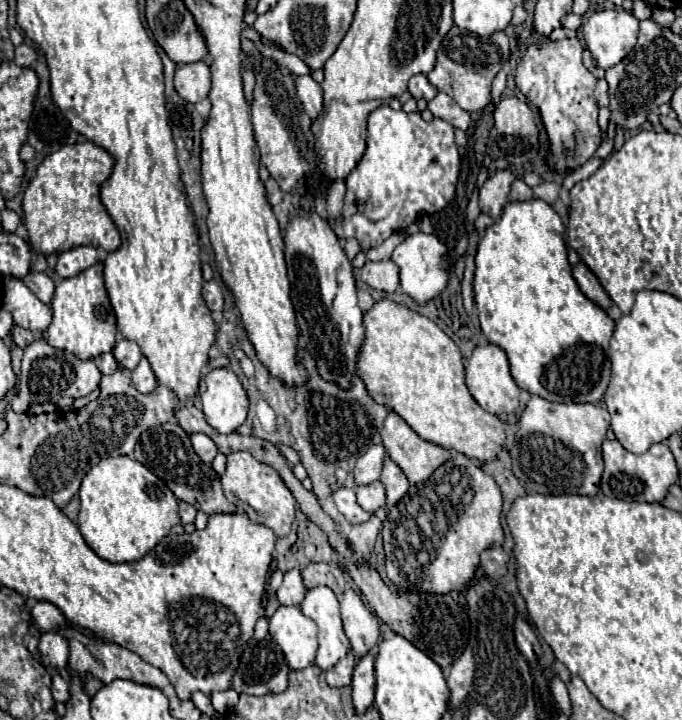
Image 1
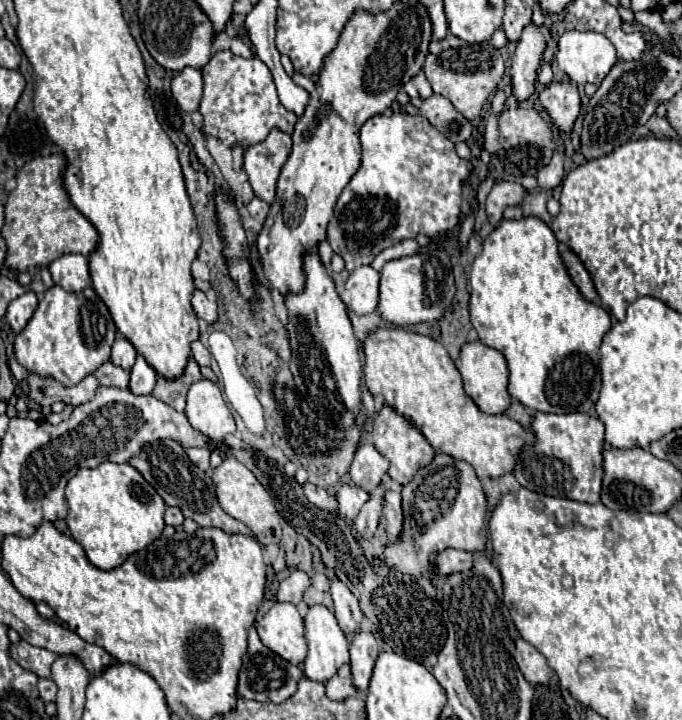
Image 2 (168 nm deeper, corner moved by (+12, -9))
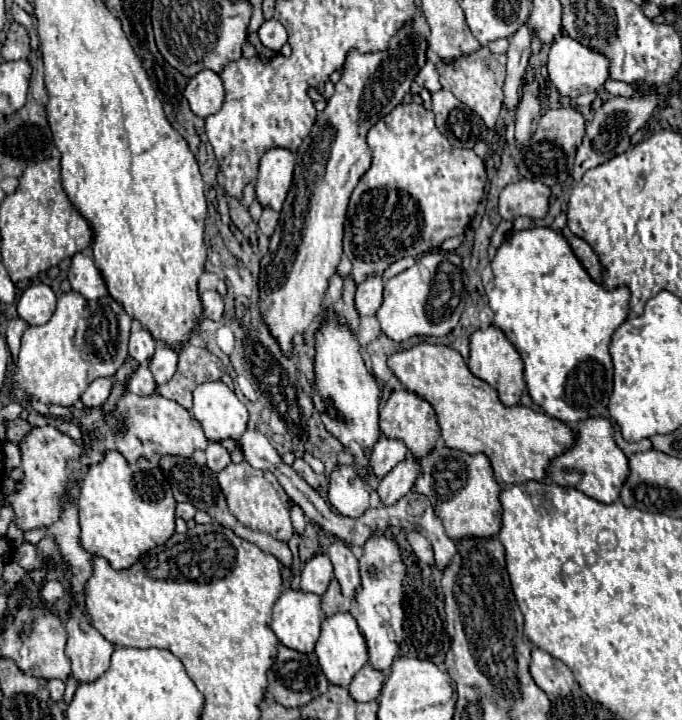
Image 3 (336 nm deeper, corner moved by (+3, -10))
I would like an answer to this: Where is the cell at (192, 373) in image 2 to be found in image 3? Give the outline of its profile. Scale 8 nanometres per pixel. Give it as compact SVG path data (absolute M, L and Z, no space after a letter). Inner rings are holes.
M185 344L185 348L179 350L179 364L175 376L157 390L161 396L175 400L183 408L191 410L191 392L195 390L195 386L209 380L219 380L223 372L225 366L209 350Z

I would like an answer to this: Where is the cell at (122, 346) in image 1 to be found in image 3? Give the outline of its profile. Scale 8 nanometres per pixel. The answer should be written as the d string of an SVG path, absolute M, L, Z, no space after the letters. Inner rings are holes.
M147 330L133 332L129 338L129 356L137 362L145 362L155 352L155 340Z

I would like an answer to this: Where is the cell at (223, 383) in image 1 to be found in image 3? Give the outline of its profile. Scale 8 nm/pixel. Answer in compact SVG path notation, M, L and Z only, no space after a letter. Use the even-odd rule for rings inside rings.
M205 382L199 384L193 392L193 418L203 426L203 432L209 440L221 438L237 438L247 428L247 408L239 402L233 390L229 390L223 382Z

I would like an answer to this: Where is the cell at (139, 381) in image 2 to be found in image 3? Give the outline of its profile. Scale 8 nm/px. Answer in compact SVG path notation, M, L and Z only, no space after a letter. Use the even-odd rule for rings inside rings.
M157 346L155 348L155 354L151 358L151 364L149 364L149 370L153 372L153 378L157 382L157 386L165 384L171 380L171 376L175 374L177 370L177 350L173 348L167 348L167 346Z

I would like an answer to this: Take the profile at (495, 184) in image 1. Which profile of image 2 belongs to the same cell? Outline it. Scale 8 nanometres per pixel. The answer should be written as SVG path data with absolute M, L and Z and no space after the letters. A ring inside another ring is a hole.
M498 181L492 191L486 197L486 215L488 223L498 225L502 219L502 213L506 207L522 205L522 199L526 195L526 189L520 183L510 183L510 181Z

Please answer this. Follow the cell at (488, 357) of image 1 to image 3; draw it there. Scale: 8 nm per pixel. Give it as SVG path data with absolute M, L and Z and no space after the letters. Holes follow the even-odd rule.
M489 326L487 330L477 330L471 336L471 358L469 358L469 370L473 376L481 378L489 386L493 386L499 394L501 404L505 406L517 406L521 394L525 392L525 380L523 380L523 362L515 350L515 346L507 340L507 336L497 330L495 326Z

